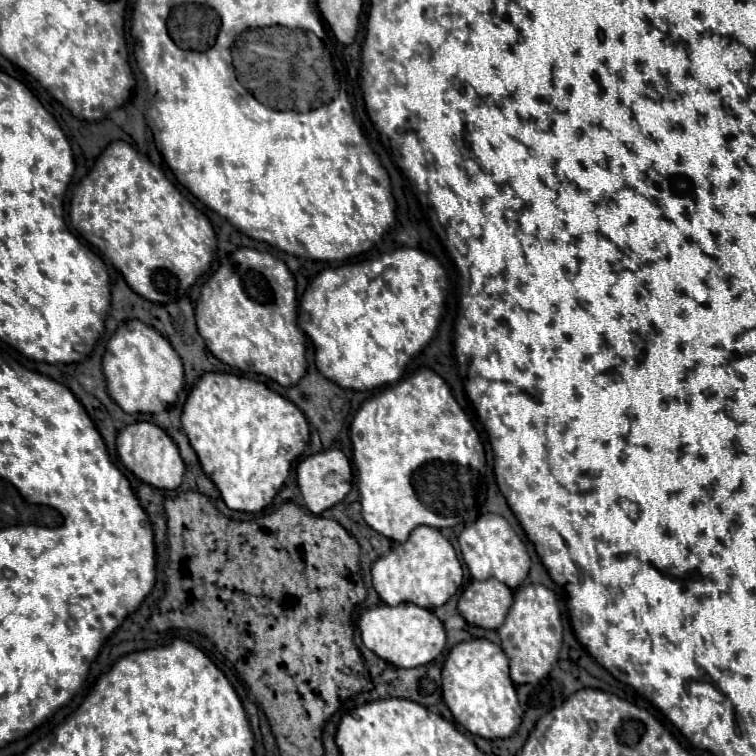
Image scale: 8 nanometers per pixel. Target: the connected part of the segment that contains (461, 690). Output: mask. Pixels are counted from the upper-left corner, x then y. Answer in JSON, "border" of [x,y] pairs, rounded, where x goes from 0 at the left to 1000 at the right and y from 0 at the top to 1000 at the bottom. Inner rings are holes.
{"border":[[[644,845],[612,848],[597,858],[585,885],[585,914],[602,954],[626,972],[639,978],[671,978],[681,972],[689,959],[692,938],[673,896],[673,872],[660,853]]]}

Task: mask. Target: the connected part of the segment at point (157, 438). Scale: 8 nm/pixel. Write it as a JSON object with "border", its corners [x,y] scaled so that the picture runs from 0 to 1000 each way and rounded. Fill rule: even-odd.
{"border":[[[187,557],[187,560],[168,562],[163,570],[157,570],[155,599],[157,599],[157,607],[163,610],[163,615],[173,626],[179,626],[187,636],[192,636],[208,647],[234,647],[242,636],[245,612],[237,602],[237,594],[231,591],[229,581],[202,560]]]}

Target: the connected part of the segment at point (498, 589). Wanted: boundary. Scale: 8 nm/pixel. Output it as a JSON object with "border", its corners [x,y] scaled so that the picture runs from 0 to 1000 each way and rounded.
{"border":[[[657,766],[626,769],[607,790],[607,811],[620,827],[660,832],[679,798],[679,784]]]}

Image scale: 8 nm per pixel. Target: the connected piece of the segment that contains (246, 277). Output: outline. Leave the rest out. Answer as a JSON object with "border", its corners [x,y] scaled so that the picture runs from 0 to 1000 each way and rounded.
{"border":[[[319,327],[308,335],[306,345],[287,356],[287,361],[269,377],[261,406],[258,422],[263,443],[271,448],[274,462],[298,483],[324,491],[348,496],[358,504],[366,504],[372,512],[390,509],[406,491],[403,478],[403,454],[406,446],[393,430],[393,388],[390,388],[390,369],[380,351],[372,343],[364,343],[358,335],[345,335],[329,327]]]}

